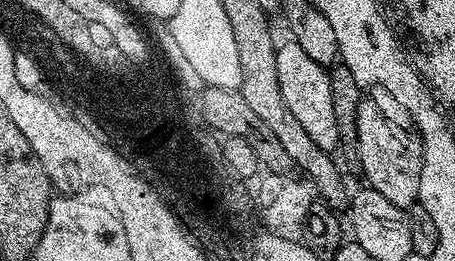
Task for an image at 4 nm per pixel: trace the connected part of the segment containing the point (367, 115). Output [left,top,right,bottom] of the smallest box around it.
[355,97,424,208]

